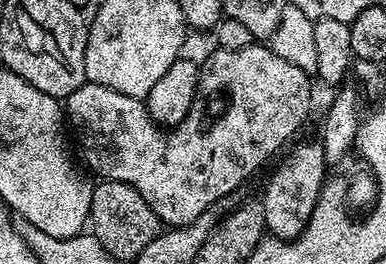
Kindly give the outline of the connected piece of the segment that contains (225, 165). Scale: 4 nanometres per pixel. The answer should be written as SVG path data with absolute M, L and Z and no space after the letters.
M252 43L249 47L245 47L241 51L229 51L228 49L216 48L215 54L206 62L202 62L199 71L199 91L197 94L197 105L201 110L203 108L203 126L195 129L195 120L197 119L194 112L185 115L185 119L180 125L168 128L164 131L160 125L149 115L146 104L140 98L130 97L129 95L121 95L121 91L113 91L109 87L101 87L100 85L92 85L85 83L81 87L77 87L77 91L73 91L65 99L65 117L75 128L75 137L79 140L79 149L83 152L82 164L92 169L96 173L96 178L105 181L120 181L121 183L129 183L129 187L133 187L144 197L146 201L153 207L153 211L159 216L160 222L164 226L174 227L176 225L188 225L193 223L193 219L197 219L197 215L201 215L206 209L211 208L222 197L230 197L236 192L242 181L247 181L299 128L303 125L303 120L307 117L307 112L311 109L311 81L312 78L305 72L301 71L301 67L293 67L293 63L288 63L286 59L281 59L277 55L273 55L273 51L266 44Z

